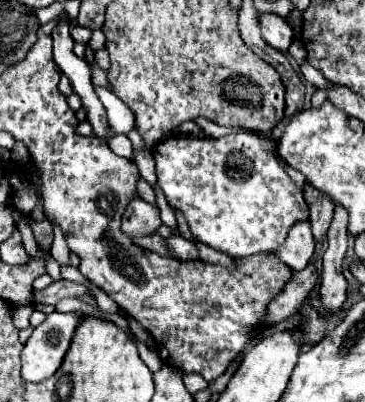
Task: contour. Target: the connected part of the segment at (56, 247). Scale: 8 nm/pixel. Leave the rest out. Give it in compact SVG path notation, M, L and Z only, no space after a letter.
M53 223L53 229L55 229L55 241L51 245L51 255L55 257L55 261L63 267L63 265L69 265L69 247L65 243L65 239L61 239L61 231L59 227Z

